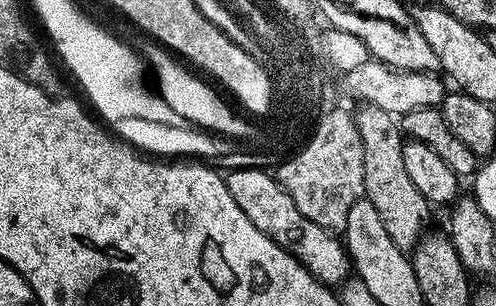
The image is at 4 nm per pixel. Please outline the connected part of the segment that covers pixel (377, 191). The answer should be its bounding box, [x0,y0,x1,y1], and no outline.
[353,104,429,250]

